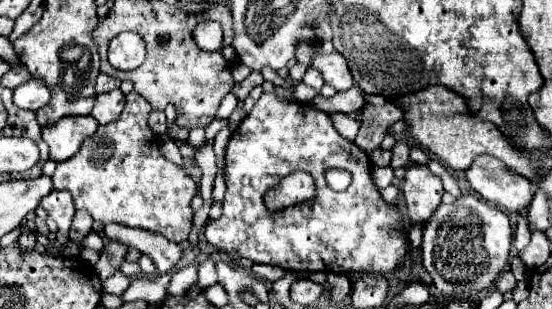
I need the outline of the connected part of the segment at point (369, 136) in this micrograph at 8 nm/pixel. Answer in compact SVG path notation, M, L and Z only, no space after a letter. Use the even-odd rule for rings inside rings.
M364 95L364 107L358 119L360 119L360 131L354 143L370 155L372 149L378 147L380 141L384 139L386 129L402 119L402 113L400 107L388 103L380 95Z

